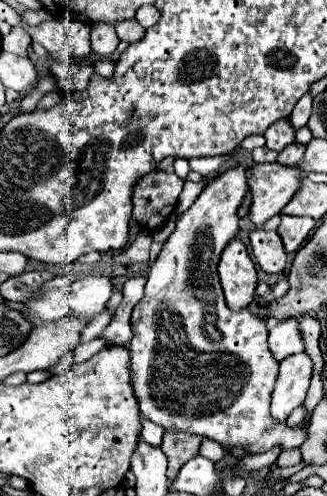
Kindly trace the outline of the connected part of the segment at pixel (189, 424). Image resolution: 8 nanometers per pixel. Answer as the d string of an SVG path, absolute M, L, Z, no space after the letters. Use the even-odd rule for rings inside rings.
M243 165L231 167L225 173L209 179L197 201L179 217L175 231L163 245L157 261L151 265L145 295L133 309L133 339L129 343L129 351L133 367L131 383L141 403L143 417L165 429L201 435L217 441L223 449L243 449L245 453L253 455L269 451L277 445L281 451L301 447L309 437L309 431L305 421L289 427L287 421L281 423L273 419L271 393L277 381L279 363L273 359L273 355L269 355L269 343L265 343L269 335L265 321L253 315L249 309L231 311L219 285L217 263L223 247L237 235L237 209L241 207L247 193L249 169Z

